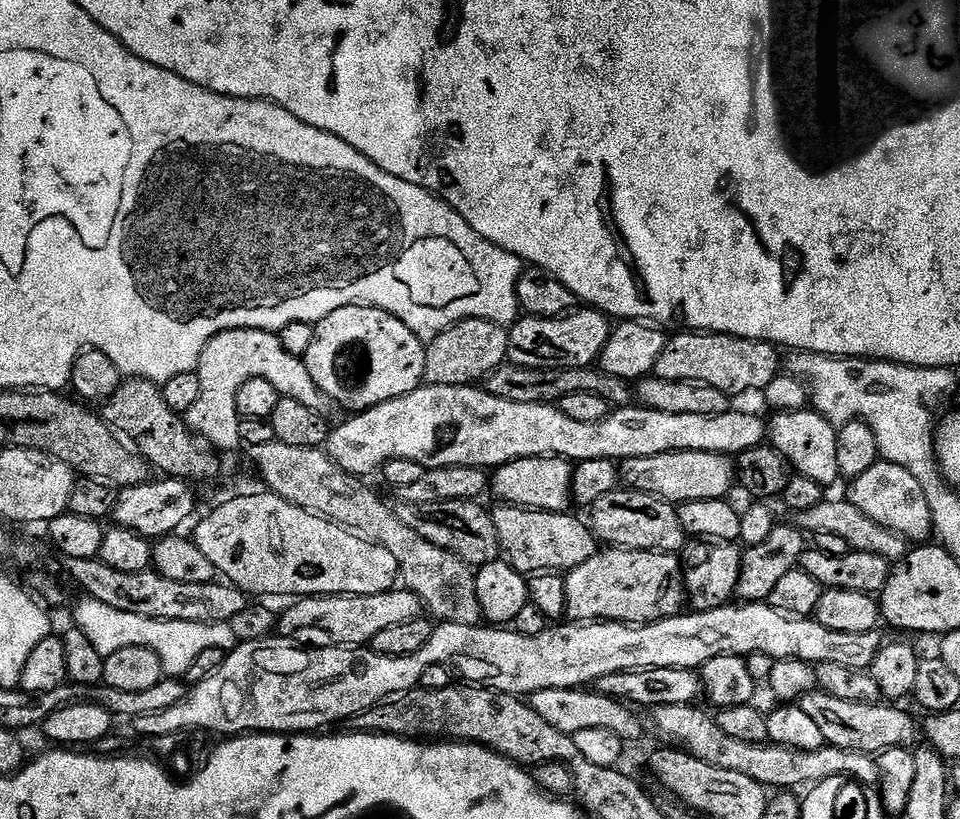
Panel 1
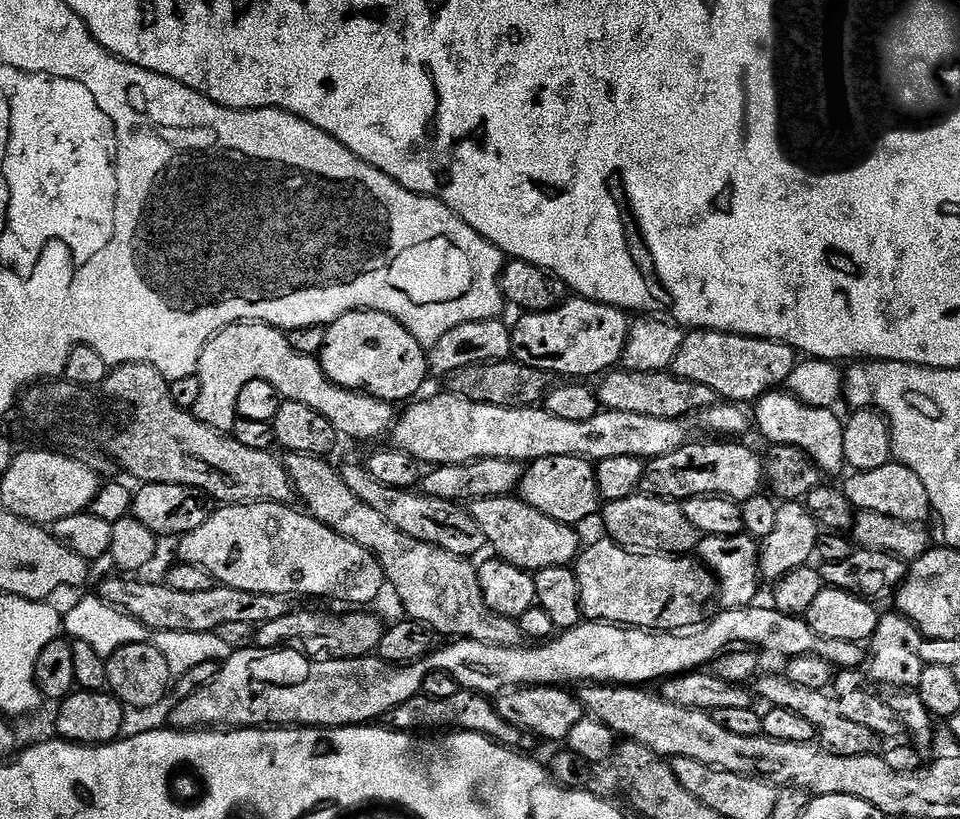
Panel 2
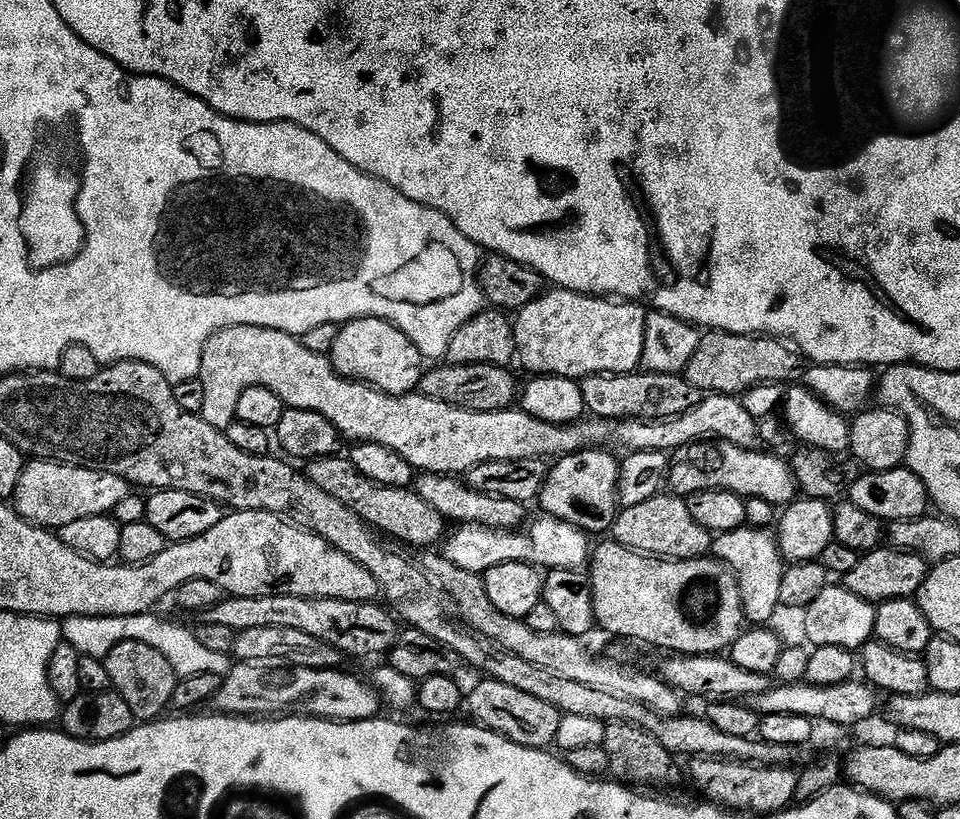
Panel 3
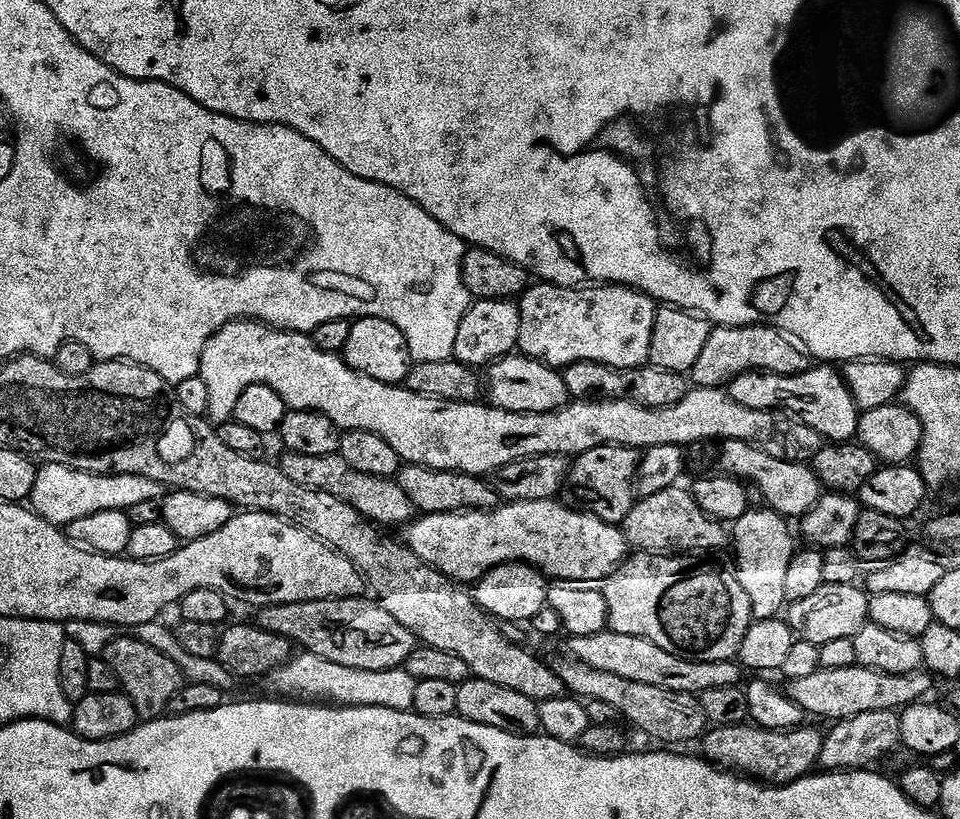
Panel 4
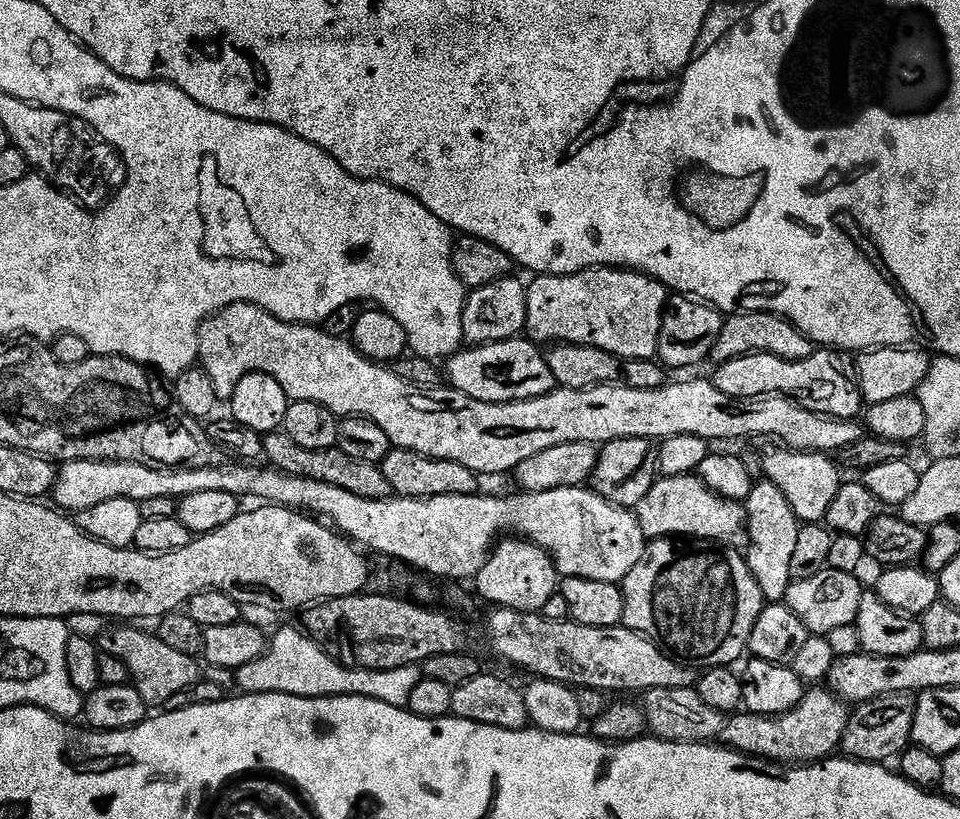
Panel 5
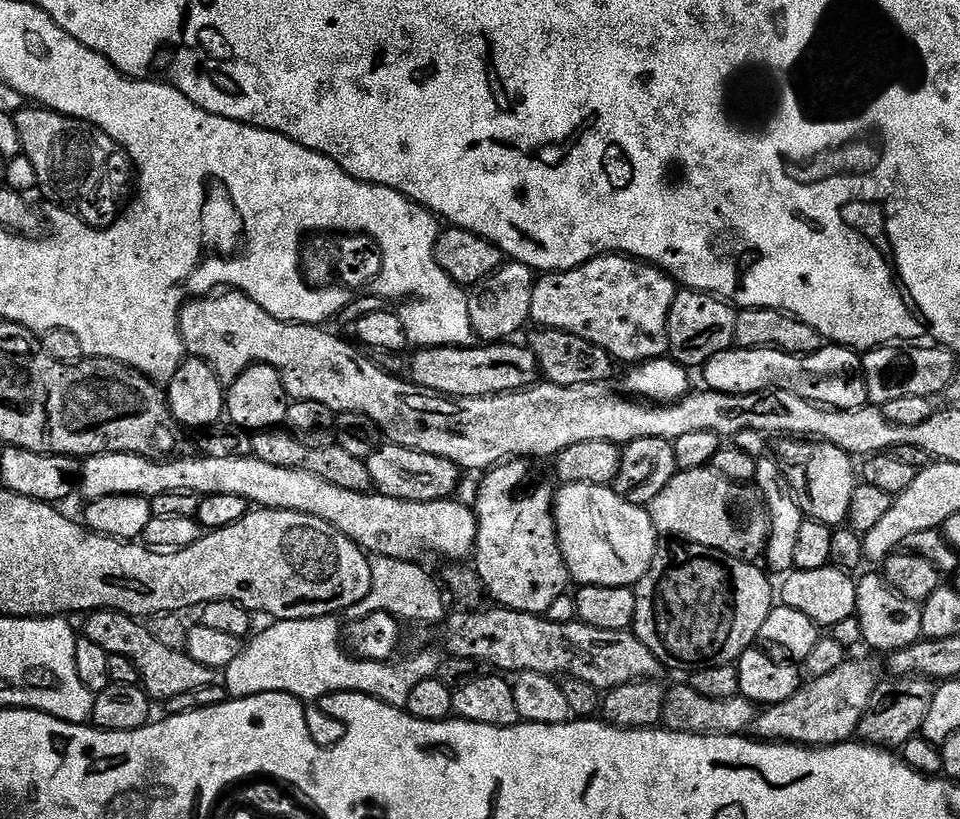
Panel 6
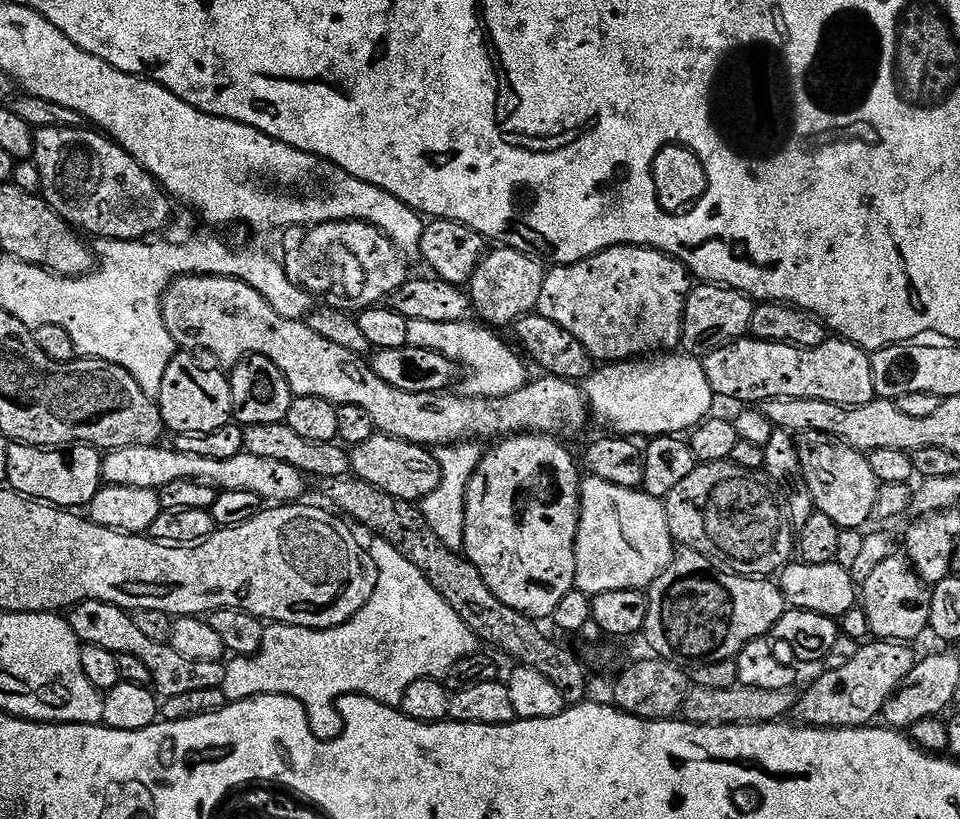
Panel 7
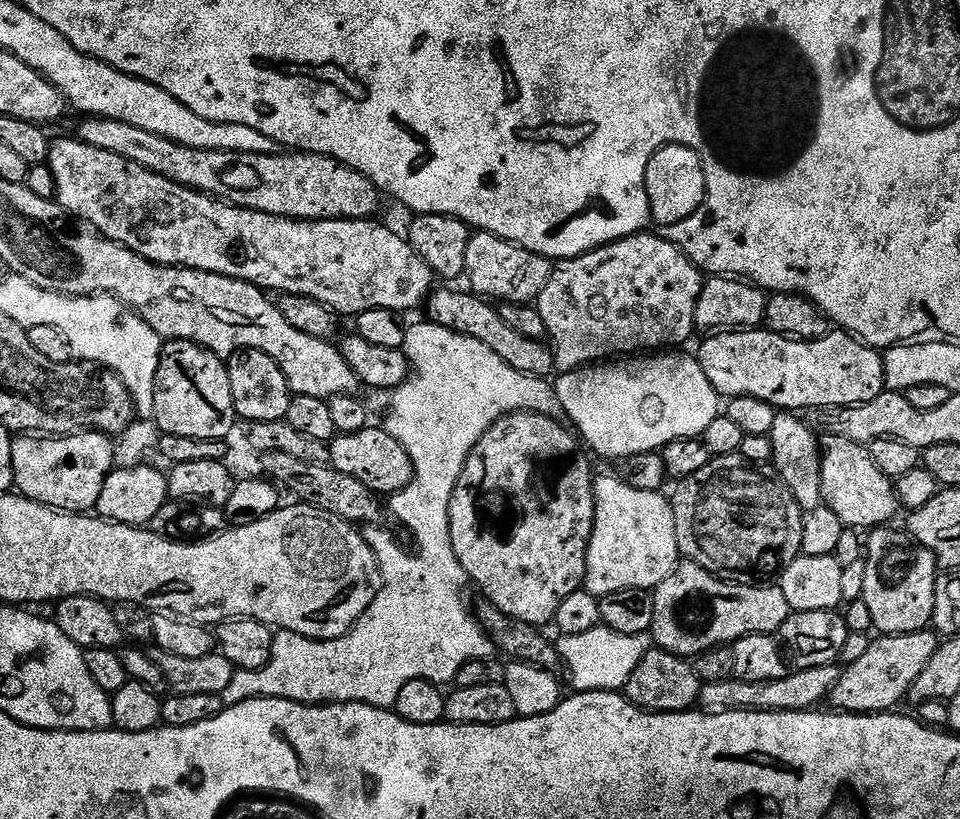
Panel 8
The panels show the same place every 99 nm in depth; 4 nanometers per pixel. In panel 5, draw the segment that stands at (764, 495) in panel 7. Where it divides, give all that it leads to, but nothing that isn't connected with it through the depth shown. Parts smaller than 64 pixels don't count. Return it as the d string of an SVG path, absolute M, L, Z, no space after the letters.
M699 475L657 479L656 484L638 502L634 510L636 521L645 537L652 540L691 538L696 542L711 542L725 548L743 549L748 542L748 514L739 500L727 500L705 486Z

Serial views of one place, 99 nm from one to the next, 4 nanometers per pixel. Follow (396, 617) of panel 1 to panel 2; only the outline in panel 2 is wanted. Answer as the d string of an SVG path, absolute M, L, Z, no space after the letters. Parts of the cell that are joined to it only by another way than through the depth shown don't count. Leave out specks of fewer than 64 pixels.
M293 610L286 618L274 618L274 622L259 625L254 632L254 644L257 648L293 648L303 652L313 660L349 660L355 656L371 656L380 647L380 639L384 637L385 625L380 625L376 616L371 616L368 610L352 610L349 616L327 616L324 612L300 612Z

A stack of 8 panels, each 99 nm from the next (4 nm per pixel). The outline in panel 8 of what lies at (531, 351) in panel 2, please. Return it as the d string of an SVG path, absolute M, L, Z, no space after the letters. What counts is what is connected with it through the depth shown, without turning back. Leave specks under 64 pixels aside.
M645 230L636 236L627 236L621 240L616 240L612 244L604 244L600 248L595 248L592 252L587 252L581 256L575 256L569 260L559 261L553 267L550 274L550 282L542 290L542 294L534 302L538 314L542 314L542 322L546 322L547 337L554 345L556 354L556 368L560 370L571 370L581 366L587 366L593 362L604 362L609 358L624 358L629 354L648 354L653 350L676 350L691 338L692 332L697 331L696 327L696 307L698 298L704 289L705 277L699 268L696 267L690 257L676 244L663 240L661 236L652 235L651 231Z

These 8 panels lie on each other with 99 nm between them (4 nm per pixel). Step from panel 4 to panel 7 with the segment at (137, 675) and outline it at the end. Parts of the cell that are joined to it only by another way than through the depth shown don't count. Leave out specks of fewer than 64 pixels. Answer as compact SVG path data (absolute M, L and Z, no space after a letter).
M84 600L70 609L66 619L81 644L102 646L102 650L110 650L117 656L134 654L134 658L138 658L150 670L151 687L161 697L187 694L193 690L224 687L223 663L194 662L192 659L178 654L178 650L174 650L165 641L149 638L147 634L142 634L142 630L138 630L138 626L134 626L131 611L114 606L110 602Z

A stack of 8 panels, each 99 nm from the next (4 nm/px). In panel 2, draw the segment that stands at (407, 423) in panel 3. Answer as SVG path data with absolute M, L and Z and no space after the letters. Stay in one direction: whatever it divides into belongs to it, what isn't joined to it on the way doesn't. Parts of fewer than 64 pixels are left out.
M245 322L222 329L202 350L198 375L202 382L202 394L198 394L194 415L200 423L217 432L231 433L238 419L238 393L242 386L246 386L246 382L255 380L275 384L280 389L281 397L302 402L302 406L310 406L310 410L318 410L318 414L322 414L336 427L341 437L376 440L394 424L391 403L332 384L326 378L317 357L296 355L287 335L270 324Z

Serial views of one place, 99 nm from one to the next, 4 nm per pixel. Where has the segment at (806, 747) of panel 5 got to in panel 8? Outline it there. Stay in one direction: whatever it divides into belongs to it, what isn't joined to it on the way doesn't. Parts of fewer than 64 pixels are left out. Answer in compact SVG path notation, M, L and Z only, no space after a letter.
M935 631L911 632L905 636L877 635L866 655L841 671L830 695L830 704L837 712L850 712L853 716L870 716L874 712L891 712L896 703L907 697L918 682L918 674L926 670L926 662L934 658L938 636Z

